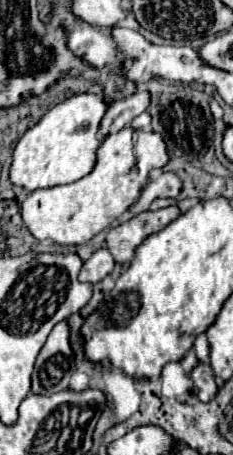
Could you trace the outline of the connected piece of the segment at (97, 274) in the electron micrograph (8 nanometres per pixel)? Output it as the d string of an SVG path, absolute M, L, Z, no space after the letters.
M107 248L95 250L91 254L91 258L85 260L83 270L79 274L79 280L81 282L91 282L91 284L101 282L107 274L111 274L113 266L115 266L115 260L113 260L113 256L111 256L111 252Z

